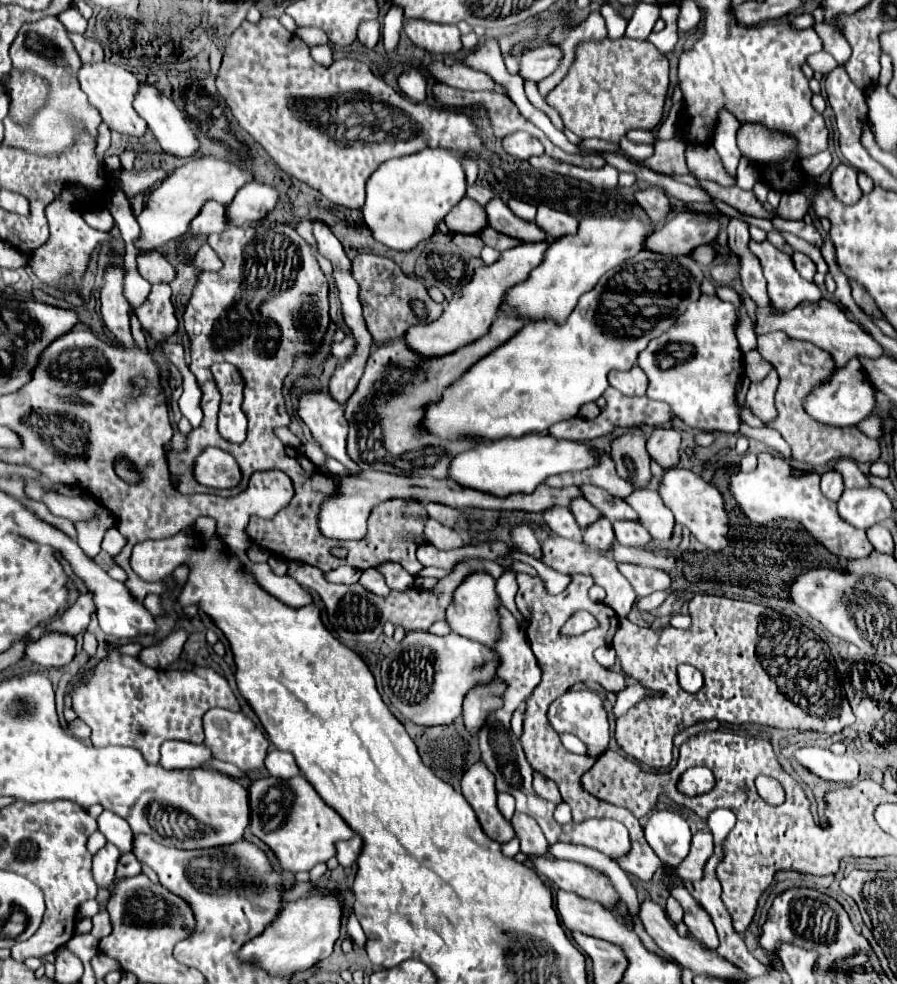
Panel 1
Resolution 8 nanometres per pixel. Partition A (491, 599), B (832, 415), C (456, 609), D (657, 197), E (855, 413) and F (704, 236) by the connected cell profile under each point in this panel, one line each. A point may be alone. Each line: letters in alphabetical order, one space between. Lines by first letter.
A C
B E
D
F

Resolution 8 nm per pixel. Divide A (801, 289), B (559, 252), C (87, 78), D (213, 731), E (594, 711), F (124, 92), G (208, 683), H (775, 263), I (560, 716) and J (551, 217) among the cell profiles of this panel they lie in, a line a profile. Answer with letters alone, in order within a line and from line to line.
A H
B
C F
D
E I
G
J

